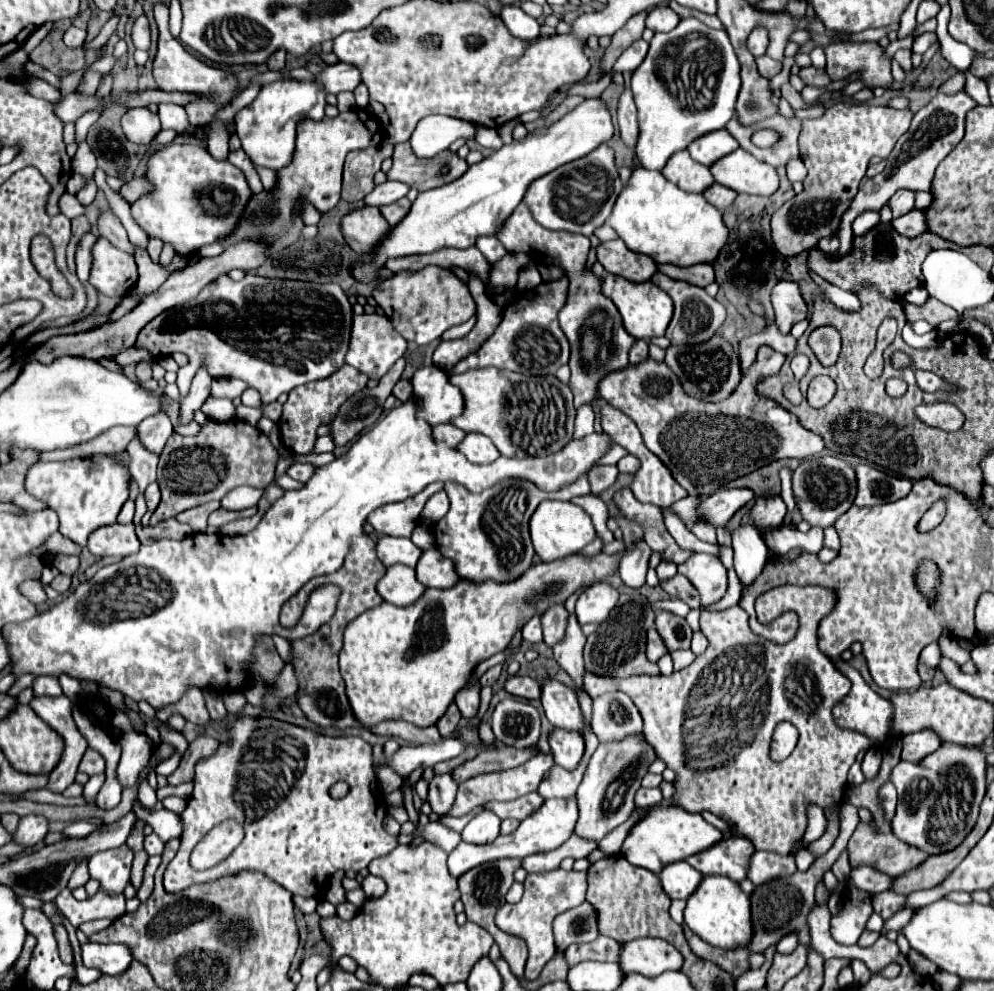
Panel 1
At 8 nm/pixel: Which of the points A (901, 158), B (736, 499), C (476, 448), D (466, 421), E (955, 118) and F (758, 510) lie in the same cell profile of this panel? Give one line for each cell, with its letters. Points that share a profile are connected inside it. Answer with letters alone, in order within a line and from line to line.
A E
B
C
D
F

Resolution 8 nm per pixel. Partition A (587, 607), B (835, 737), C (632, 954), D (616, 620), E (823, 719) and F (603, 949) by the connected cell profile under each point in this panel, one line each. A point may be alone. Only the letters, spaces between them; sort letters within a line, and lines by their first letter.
A
B E
C
D
F

